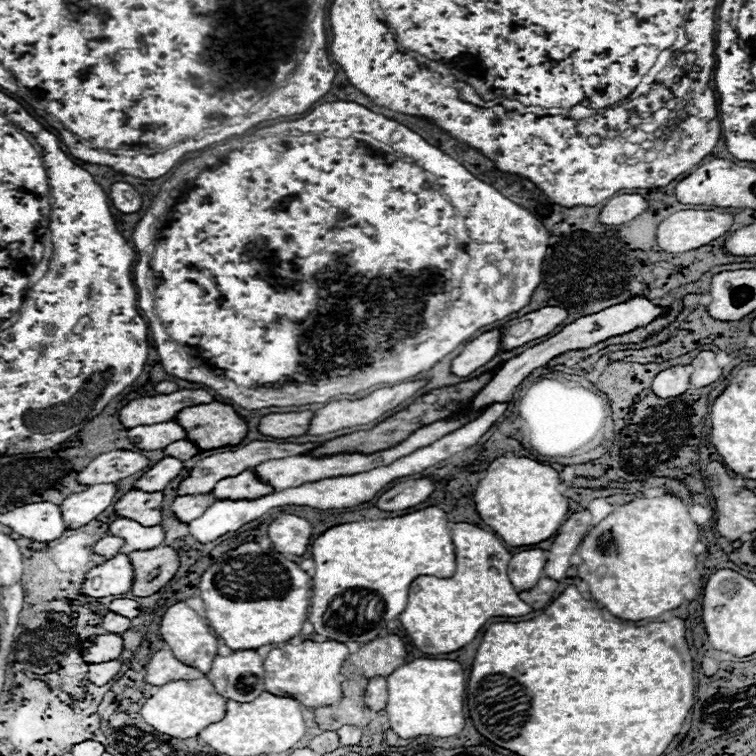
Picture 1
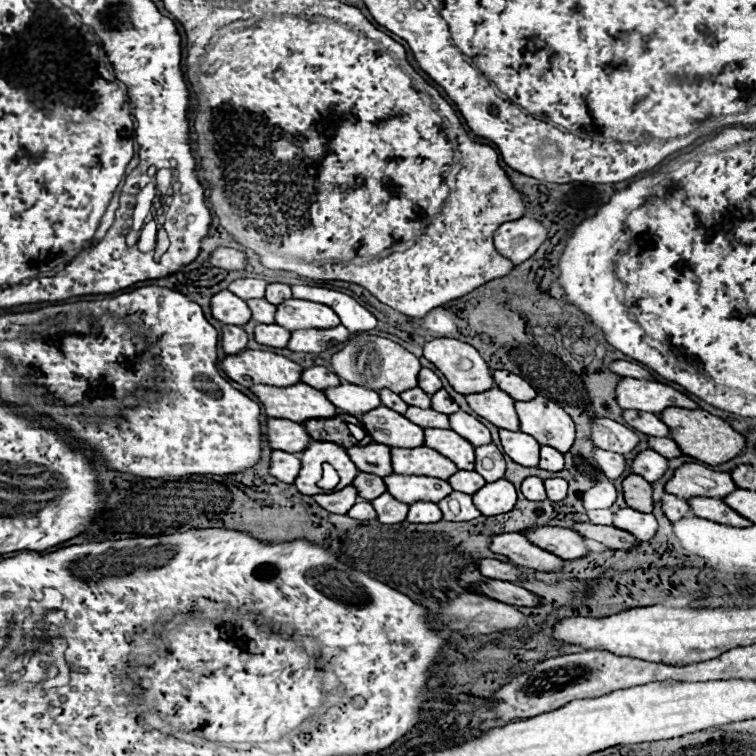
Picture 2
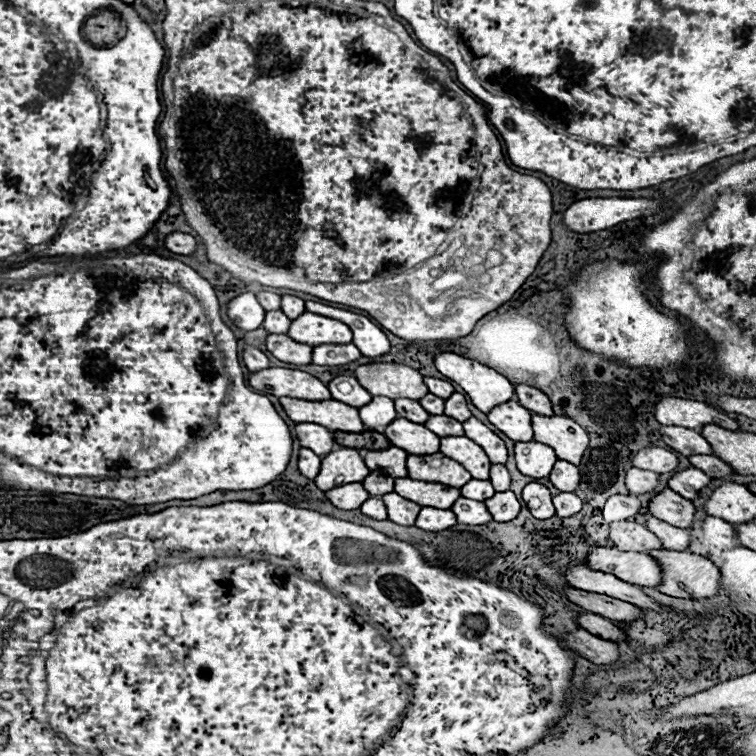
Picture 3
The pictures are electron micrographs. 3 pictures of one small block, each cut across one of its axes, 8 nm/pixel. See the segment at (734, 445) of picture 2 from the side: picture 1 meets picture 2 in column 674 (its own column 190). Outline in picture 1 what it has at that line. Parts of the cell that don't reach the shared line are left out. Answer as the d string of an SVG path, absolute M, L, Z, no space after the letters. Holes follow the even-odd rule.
M210 402L184 408L174 418L186 432L186 440L198 444L200 450L236 446L246 436L246 422L236 410L222 402Z

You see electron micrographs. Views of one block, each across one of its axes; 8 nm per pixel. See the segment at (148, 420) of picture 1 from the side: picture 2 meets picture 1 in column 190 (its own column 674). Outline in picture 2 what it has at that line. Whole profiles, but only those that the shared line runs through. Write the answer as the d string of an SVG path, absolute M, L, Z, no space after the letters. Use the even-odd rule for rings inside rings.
M622 378L616 386L616 400L618 406L624 410L638 408L654 414L660 414L668 406L678 406L688 410L698 408L696 402L692 402L678 390L654 380L638 380L638 378Z

